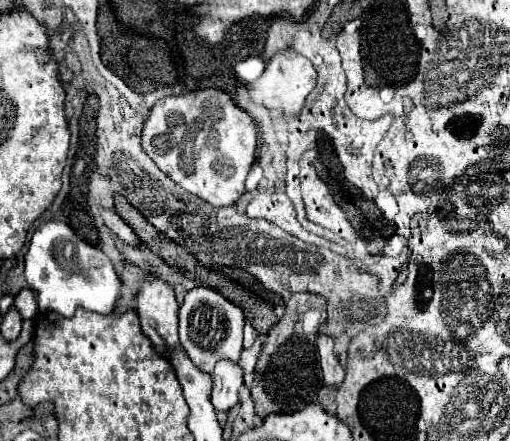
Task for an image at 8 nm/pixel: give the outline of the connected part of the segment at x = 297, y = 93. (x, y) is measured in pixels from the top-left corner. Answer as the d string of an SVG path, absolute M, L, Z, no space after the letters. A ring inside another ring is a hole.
M286 47L272 55L272 59L266 65L266 71L262 73L262 77L258 81L254 81L250 85L248 91L250 91L250 97L254 103L264 105L270 111L282 111L286 117L292 117L292 115L298 115L308 93L314 89L314 85L316 85L314 65L304 55L296 53L292 47Z

